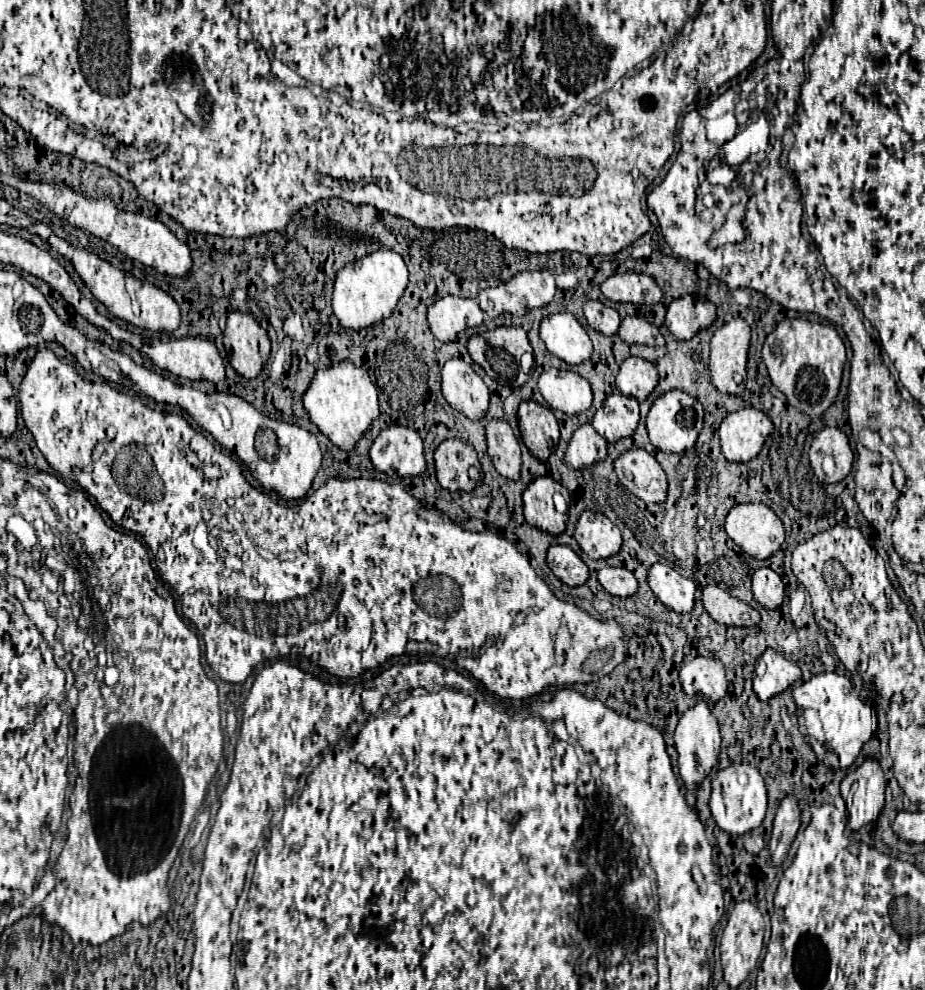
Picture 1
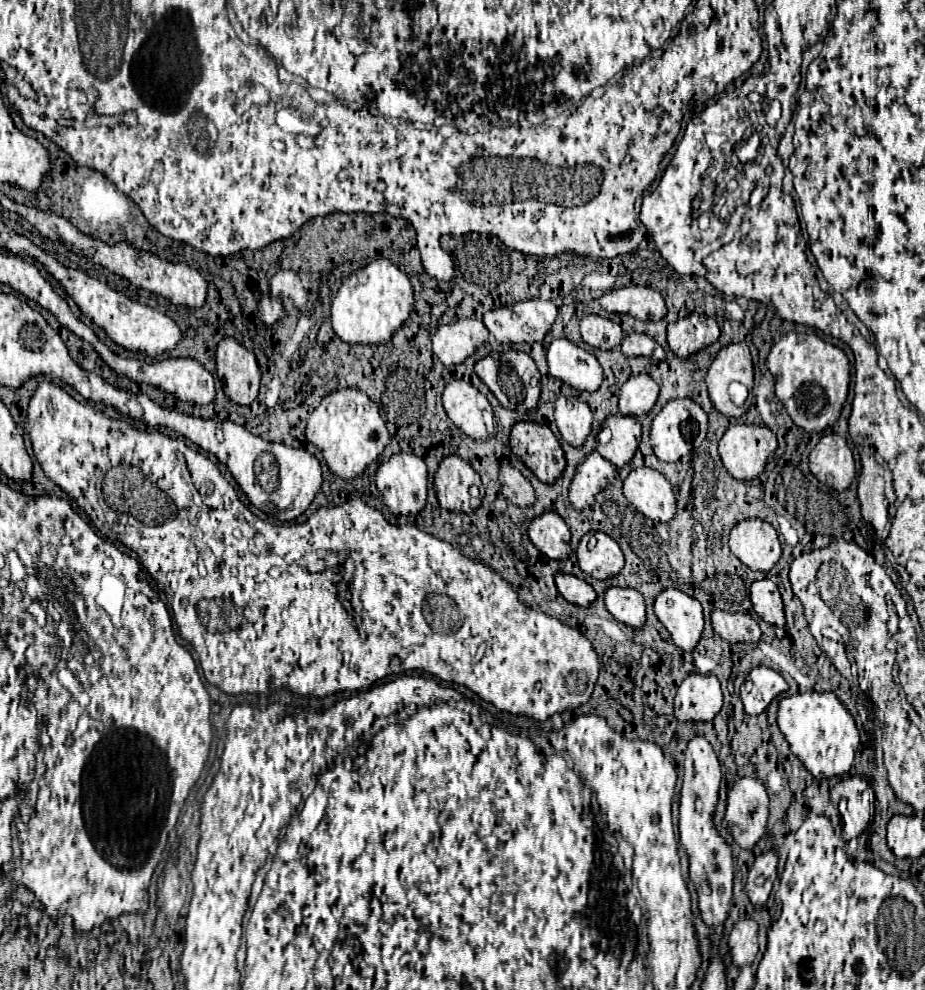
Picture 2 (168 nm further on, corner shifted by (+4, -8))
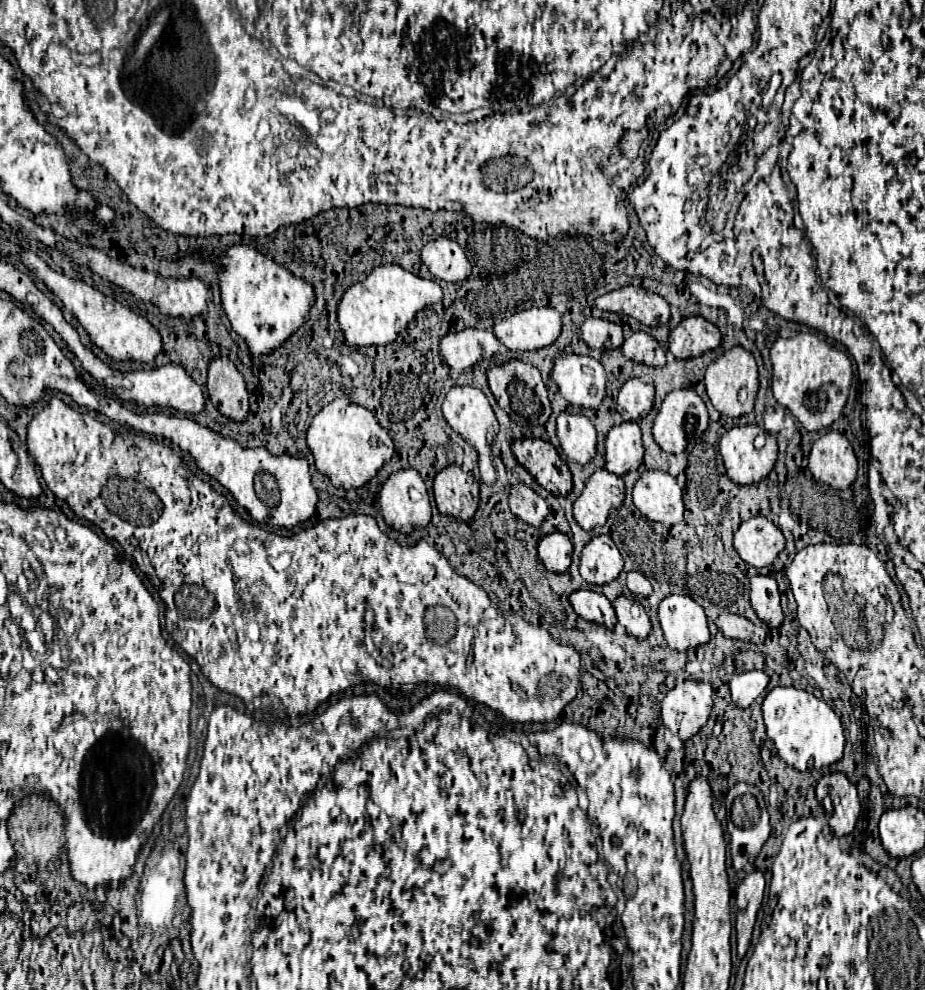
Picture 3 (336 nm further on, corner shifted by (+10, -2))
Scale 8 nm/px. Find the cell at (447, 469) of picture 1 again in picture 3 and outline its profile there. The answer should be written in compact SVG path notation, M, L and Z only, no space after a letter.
M455 464L435 476L433 494L439 512L445 516L469 520L479 506L479 482Z

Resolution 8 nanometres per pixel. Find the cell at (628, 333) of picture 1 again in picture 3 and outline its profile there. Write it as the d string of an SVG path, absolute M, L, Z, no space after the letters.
M641 330L633 332L631 338L623 342L621 352L629 360L635 360L647 366L665 366L665 352L659 346L659 342Z

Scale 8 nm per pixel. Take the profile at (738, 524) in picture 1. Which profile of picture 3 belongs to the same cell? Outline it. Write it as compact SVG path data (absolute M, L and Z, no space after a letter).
M749 518L735 532L735 550L743 562L755 568L771 566L783 548L785 536L769 518Z

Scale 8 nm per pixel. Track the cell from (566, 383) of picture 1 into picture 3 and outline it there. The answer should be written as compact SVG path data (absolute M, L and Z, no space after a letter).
M561 414L557 418L557 438L565 456L577 464L585 466L597 454L595 426L581 414Z

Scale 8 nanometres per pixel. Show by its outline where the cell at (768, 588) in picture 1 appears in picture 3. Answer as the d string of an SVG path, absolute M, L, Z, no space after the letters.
M755 576L751 578L751 606L761 622L767 626L781 626L783 612L779 604L779 588L777 582L769 576Z

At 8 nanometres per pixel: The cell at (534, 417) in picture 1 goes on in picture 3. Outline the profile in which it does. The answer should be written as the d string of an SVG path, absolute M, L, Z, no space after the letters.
M523 438L513 444L513 454L521 466L549 492L555 496L567 496L573 488L571 472L559 458L557 450L543 440Z

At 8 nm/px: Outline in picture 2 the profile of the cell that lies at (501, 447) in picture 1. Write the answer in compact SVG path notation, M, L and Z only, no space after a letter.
M501 466L499 482L501 482L503 496L511 500L513 504L525 508L535 502L535 492L533 492L531 482L515 466Z

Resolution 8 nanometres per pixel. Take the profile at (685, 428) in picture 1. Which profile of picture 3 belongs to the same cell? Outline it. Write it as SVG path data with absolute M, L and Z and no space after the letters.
M691 388L673 390L665 396L661 404L661 410L653 424L653 436L655 442L661 446L661 450L665 450L667 454L681 454L687 450L689 444L693 444L693 440L697 440L707 430L707 424L709 424L709 414L701 396L697 396L697 392Z

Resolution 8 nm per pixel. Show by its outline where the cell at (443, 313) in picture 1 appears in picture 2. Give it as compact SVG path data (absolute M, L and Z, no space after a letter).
M457 318L453 324L443 324L431 336L435 356L445 364L461 364L469 354L487 342L489 330L481 320Z

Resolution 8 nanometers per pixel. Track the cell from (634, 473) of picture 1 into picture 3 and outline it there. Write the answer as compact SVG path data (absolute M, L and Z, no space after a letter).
M645 472L633 488L633 502L653 522L673 526L683 520L683 490L667 472Z

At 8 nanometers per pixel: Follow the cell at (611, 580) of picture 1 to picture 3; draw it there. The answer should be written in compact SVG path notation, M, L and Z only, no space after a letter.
M619 596L613 600L617 620L627 630L627 634L635 636L637 640L645 640L651 632L651 622L645 610L639 606L639 602L633 596Z

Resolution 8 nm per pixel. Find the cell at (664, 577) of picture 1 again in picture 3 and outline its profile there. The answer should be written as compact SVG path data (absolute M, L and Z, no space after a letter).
M671 594L659 604L659 620L667 644L685 652L711 640L703 608L689 596Z

